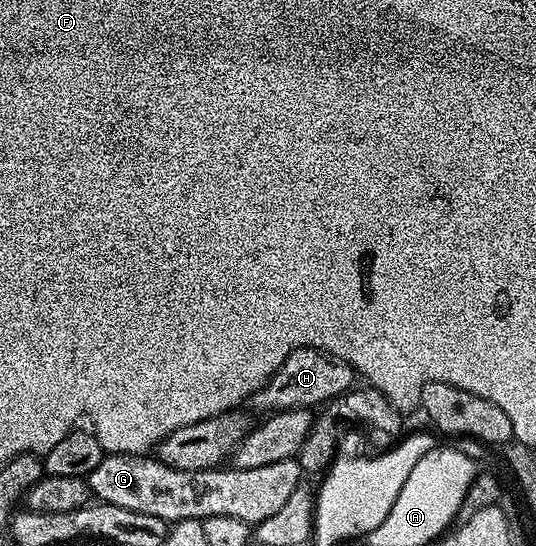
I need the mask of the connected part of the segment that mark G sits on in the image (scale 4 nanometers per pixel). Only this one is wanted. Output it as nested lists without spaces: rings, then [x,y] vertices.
[[[106,454],[88,474],[87,481],[89,493],[98,503],[159,516],[167,524],[178,522],[180,518],[202,519],[207,516],[235,516],[256,524],[267,520],[267,516],[279,512],[279,508],[287,504],[291,492],[302,485],[303,471],[296,458],[250,470],[214,468],[187,472],[171,468],[149,454]]]

